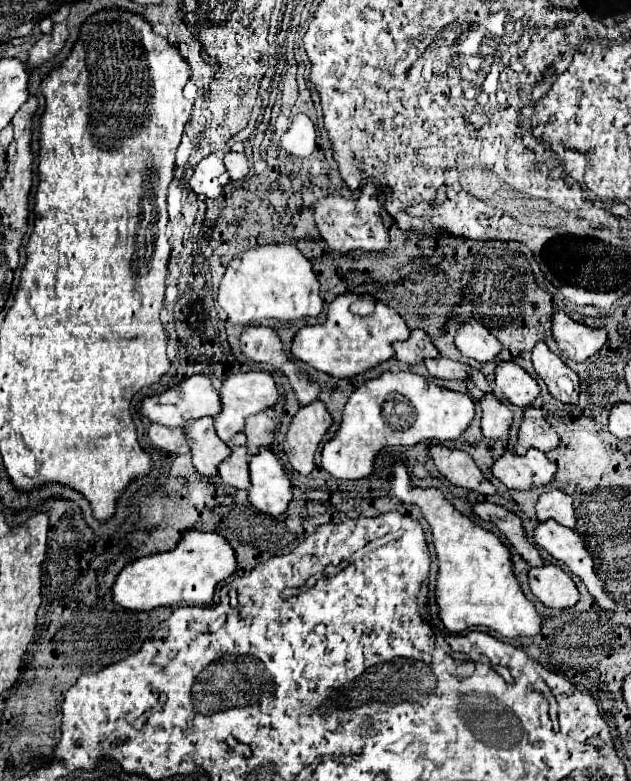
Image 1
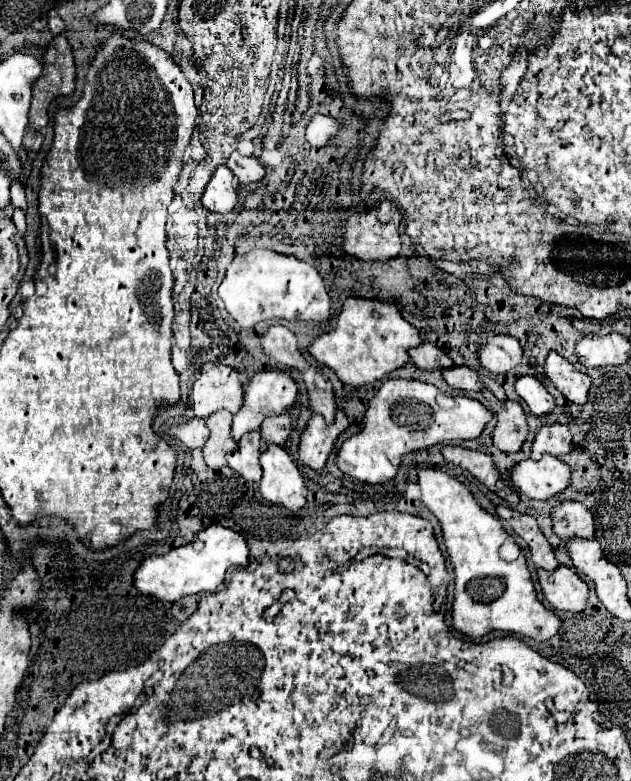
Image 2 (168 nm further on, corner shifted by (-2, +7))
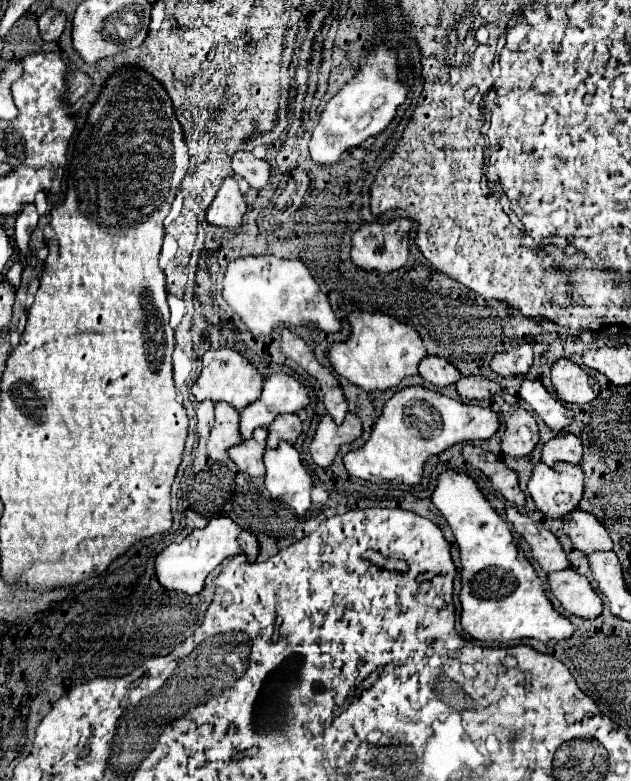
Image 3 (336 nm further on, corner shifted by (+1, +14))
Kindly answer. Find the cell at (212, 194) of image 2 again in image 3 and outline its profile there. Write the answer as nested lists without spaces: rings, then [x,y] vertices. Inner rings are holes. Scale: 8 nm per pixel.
[[[233,176],[225,178],[213,204],[207,210],[207,222],[213,226],[235,230],[243,224],[245,212],[247,212],[247,202],[239,192],[237,180]]]

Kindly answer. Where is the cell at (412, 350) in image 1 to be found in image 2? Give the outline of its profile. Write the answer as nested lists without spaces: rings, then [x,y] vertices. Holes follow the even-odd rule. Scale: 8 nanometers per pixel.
[[[420,343],[420,347],[414,347],[410,353],[410,361],[420,369],[442,369],[452,367],[452,359],[446,351],[440,351],[440,347],[432,343]]]

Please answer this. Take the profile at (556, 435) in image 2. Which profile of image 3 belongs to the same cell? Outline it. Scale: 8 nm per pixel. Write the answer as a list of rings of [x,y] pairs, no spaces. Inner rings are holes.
[[[561,432],[543,446],[541,458],[549,468],[555,468],[559,462],[581,464],[581,460],[583,460],[581,440],[569,432]]]

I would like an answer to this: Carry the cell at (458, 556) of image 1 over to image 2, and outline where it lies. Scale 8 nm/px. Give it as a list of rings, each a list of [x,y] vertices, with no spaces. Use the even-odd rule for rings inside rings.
[[[420,469],[418,487],[422,493],[422,503],[436,515],[436,519],[446,521],[448,517],[448,523],[440,525],[448,525],[442,527],[442,533],[456,575],[452,627],[474,639],[490,631],[508,631],[534,641],[546,641],[556,635],[560,629],[560,619],[538,601],[526,559],[518,557],[514,561],[504,561],[498,555],[498,547],[510,539],[502,523],[476,503],[468,487],[450,475],[446,477],[446,473],[438,469]]]

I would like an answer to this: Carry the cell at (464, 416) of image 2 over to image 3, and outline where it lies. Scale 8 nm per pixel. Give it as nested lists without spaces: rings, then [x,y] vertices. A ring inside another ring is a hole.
[[[411,386],[395,392],[377,418],[367,444],[361,450],[345,454],[343,462],[347,472],[361,480],[375,484],[397,480],[407,486],[417,486],[423,476],[423,466],[431,456],[461,442],[485,442],[499,426],[499,416],[491,408],[463,404],[423,386]]]

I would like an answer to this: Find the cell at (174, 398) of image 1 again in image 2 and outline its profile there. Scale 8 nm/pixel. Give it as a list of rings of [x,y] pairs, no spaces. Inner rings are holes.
[[[204,363],[198,373],[198,379],[194,381],[194,387],[192,387],[194,415],[200,419],[206,419],[210,413],[222,411],[222,409],[236,413],[240,409],[240,405],[242,405],[242,383],[238,381],[238,373],[222,363]]]

